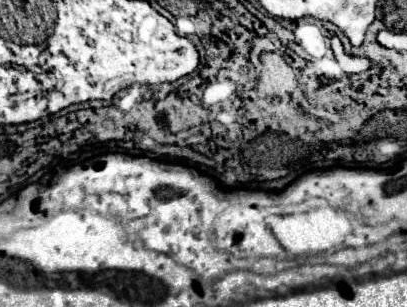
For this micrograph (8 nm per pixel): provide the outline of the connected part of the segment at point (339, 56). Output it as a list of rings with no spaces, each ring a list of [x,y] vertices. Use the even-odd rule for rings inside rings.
[[[333,37],[331,39],[331,49],[335,53],[335,59],[337,63],[341,65],[341,69],[348,74],[361,73],[368,70],[372,63],[367,58],[359,58],[352,55],[348,55],[339,39]]]

